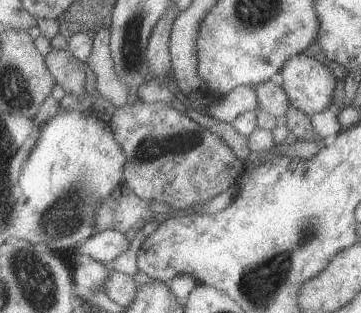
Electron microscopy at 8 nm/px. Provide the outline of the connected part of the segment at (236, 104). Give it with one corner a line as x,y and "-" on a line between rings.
237,86
221,100
211,105
211,116
219,121
232,122
237,115
257,110
257,94
254,86

